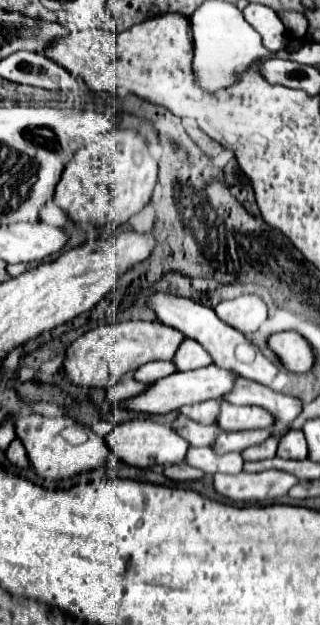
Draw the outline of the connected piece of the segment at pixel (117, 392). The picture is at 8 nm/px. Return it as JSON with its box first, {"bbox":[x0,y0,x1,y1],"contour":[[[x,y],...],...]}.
{"bbox":[108,375,152,403],"contour":[[[126,375],[118,385],[114,385],[114,387],[108,389],[108,399],[112,403],[118,403],[122,399],[132,399],[132,397],[144,393],[144,389],[148,389],[148,385],[152,385],[152,383],[136,381],[132,375]]]}

